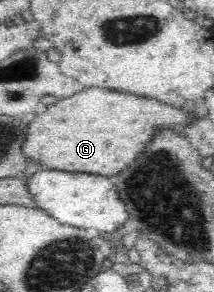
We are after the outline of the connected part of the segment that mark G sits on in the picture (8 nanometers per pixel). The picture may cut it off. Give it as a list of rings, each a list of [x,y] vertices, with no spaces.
[[[86,87],[46,106],[46,112],[28,124],[22,153],[30,164],[38,162],[53,171],[100,174],[112,178],[128,168],[128,164],[148,148],[158,126],[176,128],[182,133],[188,127],[188,117],[184,111],[160,104],[158,100]]]

